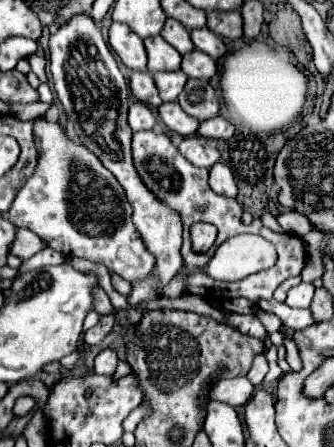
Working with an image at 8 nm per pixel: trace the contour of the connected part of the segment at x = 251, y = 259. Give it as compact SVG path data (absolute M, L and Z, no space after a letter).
M240 234L224 240L202 268L214 280L242 280L248 274L270 268L276 262L274 246L262 236Z

